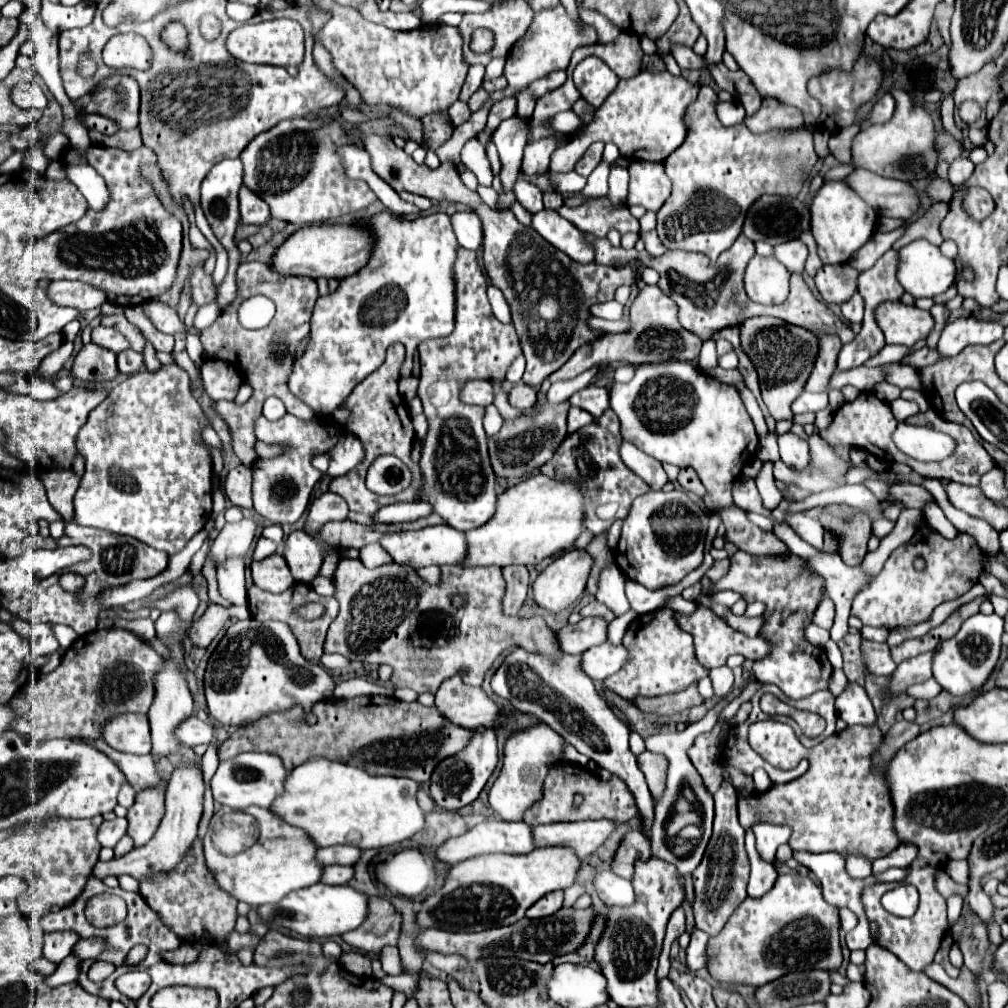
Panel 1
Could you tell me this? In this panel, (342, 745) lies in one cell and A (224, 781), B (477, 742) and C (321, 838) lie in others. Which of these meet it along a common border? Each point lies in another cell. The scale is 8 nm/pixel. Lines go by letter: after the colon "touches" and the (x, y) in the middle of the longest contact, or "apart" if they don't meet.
A: touches (259, 751)
B: touches (449, 755)
C: touches (358, 767)

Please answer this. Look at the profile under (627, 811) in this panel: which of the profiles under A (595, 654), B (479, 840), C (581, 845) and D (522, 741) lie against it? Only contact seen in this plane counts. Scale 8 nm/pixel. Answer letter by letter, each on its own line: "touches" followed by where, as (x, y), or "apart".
A: apart
B: touches (527, 823)
C: touches (576, 821)
D: touches (542, 788)

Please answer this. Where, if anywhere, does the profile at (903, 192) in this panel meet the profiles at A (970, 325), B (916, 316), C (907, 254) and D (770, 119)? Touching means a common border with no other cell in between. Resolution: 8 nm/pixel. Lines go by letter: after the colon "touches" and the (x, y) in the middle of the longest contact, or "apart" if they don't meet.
A: apart
B: apart
C: apart
D: apart

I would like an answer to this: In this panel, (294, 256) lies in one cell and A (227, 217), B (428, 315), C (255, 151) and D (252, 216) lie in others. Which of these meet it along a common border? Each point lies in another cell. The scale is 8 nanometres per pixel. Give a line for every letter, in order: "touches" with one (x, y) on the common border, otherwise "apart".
A: apart
B: touches (369, 251)
C: touches (319, 223)
D: apart

